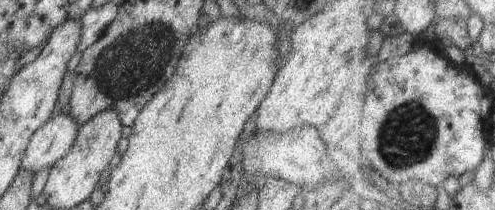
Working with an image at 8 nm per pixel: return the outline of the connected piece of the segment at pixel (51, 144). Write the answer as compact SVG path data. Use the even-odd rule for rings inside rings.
M71 114L52 116L41 128L33 132L27 150L23 155L20 170L27 170L33 175L51 168L61 160L73 146L79 126Z

